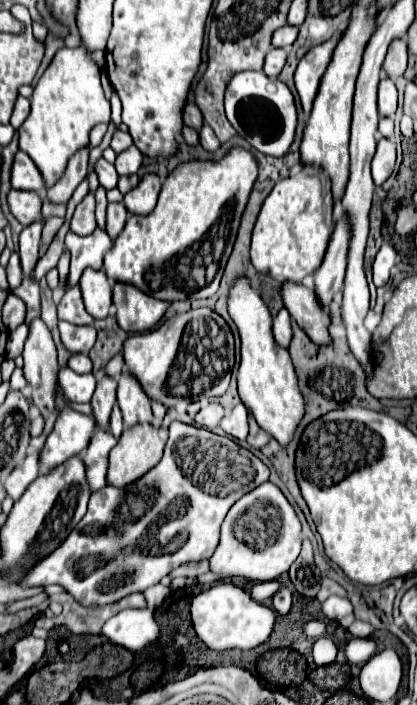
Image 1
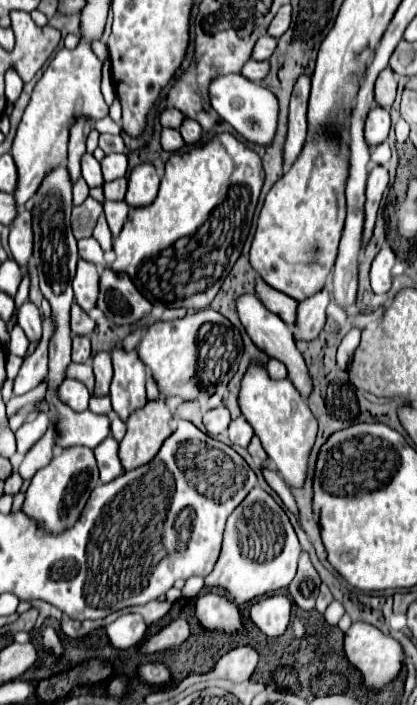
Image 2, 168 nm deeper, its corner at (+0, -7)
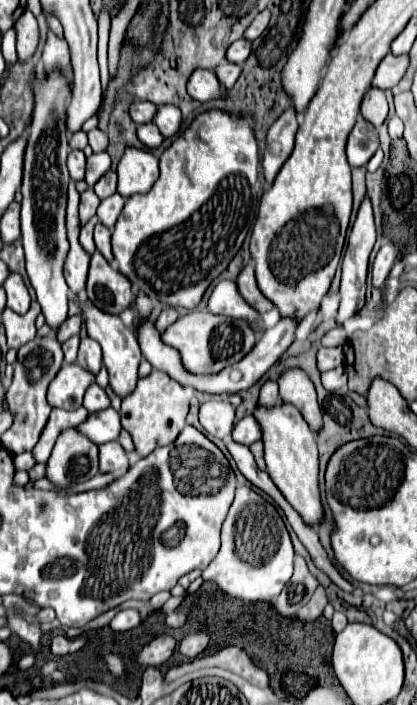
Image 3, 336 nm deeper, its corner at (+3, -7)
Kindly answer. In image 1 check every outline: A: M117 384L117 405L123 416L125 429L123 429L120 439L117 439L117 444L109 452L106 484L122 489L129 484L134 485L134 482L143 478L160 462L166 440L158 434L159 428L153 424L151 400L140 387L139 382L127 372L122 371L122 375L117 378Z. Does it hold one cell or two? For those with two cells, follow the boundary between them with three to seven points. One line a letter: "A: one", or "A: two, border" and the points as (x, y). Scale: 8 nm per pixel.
A: two, border (152, 424), (150, 422), (137, 423), (125, 428)

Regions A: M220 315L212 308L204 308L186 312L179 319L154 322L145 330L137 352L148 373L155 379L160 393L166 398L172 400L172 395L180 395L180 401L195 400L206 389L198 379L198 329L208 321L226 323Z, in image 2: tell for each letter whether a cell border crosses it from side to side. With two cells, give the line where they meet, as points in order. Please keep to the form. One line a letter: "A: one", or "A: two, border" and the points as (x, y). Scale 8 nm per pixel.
A: one

